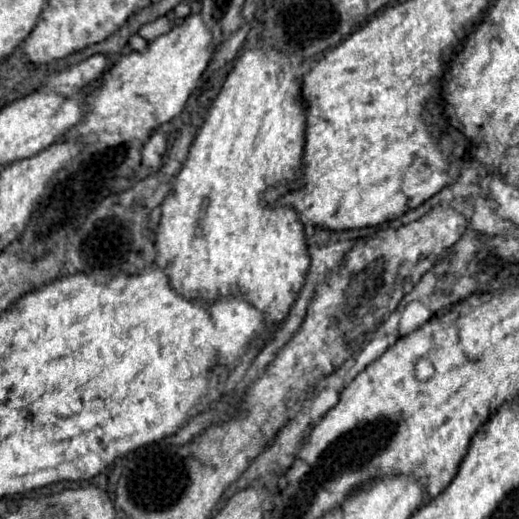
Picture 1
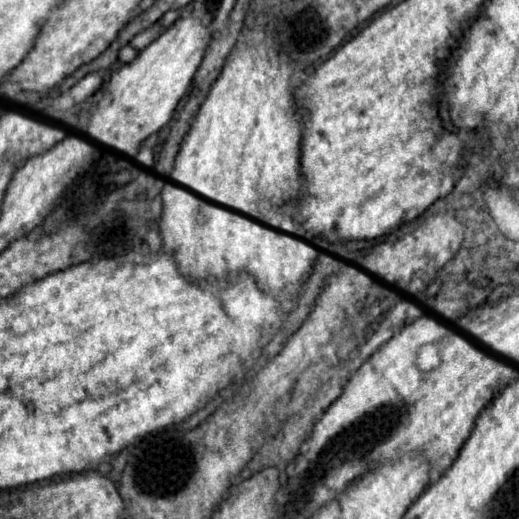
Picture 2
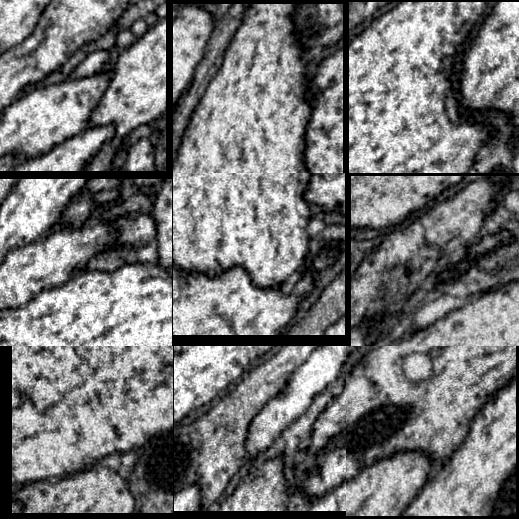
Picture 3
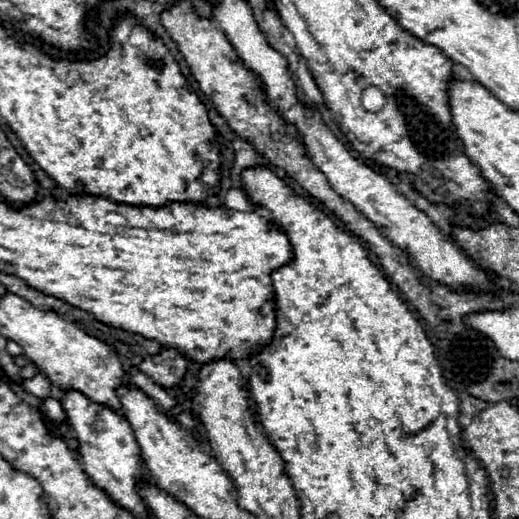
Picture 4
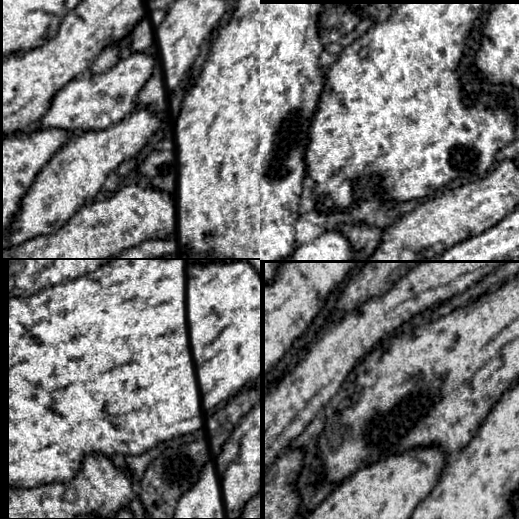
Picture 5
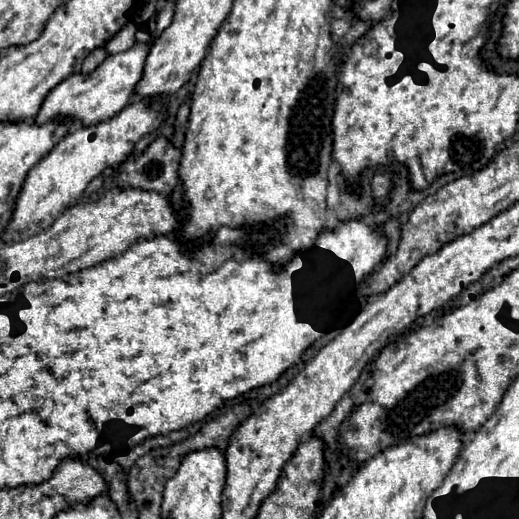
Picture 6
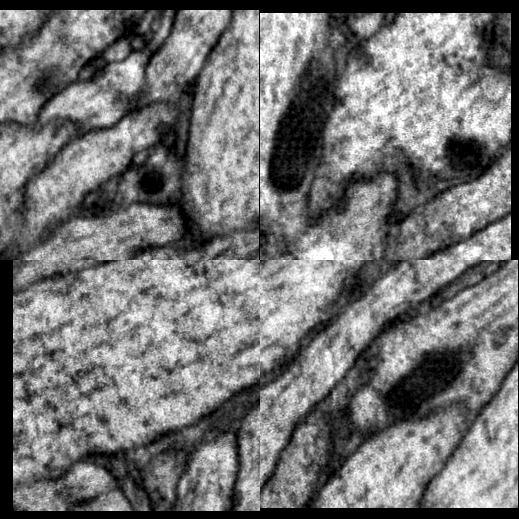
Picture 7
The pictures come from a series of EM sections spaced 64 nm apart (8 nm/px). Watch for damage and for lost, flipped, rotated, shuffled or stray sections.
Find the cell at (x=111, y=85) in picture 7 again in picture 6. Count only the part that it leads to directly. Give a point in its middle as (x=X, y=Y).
(x=91, y=98)

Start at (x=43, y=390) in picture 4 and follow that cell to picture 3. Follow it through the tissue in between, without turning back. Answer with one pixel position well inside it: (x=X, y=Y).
(x=125, y=39)

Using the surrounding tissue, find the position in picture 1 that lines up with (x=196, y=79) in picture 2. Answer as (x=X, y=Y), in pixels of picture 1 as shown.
(x=207, y=74)

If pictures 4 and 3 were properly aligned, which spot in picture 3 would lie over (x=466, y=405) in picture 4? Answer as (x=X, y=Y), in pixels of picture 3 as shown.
(x=128, y=460)

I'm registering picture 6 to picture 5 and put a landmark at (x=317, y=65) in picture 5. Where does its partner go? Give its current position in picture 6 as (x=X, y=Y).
(x=322, y=60)

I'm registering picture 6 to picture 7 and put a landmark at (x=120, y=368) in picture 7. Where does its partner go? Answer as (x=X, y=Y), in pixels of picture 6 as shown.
(x=108, y=371)

